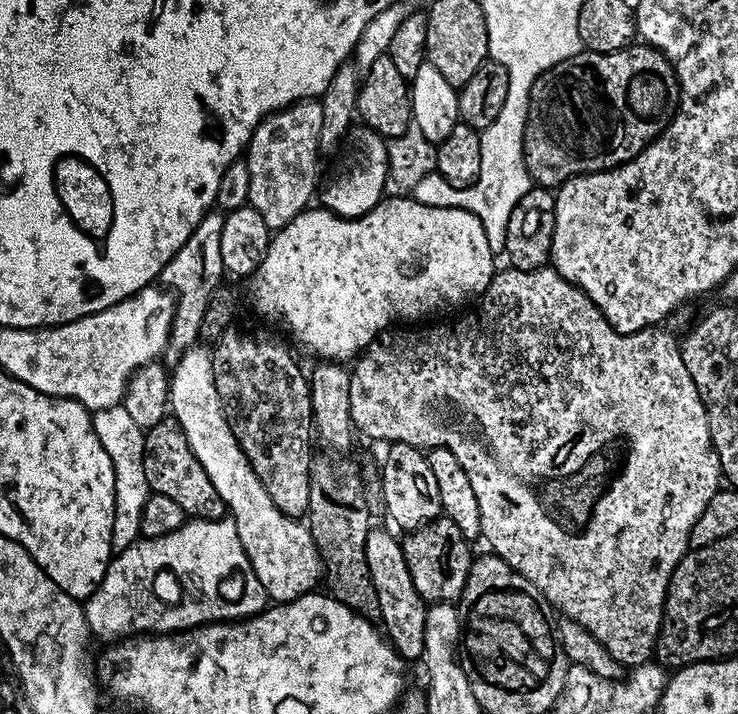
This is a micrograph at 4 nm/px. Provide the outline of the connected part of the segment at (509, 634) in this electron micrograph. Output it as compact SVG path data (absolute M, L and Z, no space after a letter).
M459 614L459 618L460 622L476 622L474 626L460 626L459 654L466 654L470 658L459 660L470 660L472 670L480 672L480 682L502 686L502 694L514 696L524 696L540 688L540 682L544 682L542 674L546 672L546 666L542 666L544 660L540 658L534 642L516 622L500 614Z

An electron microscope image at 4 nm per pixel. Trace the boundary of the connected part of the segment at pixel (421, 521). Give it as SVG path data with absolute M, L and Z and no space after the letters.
M395 442L389 443L387 448L384 465L380 468L380 496L384 499L384 508L389 518L404 528L405 533L415 532L442 515L438 481L434 479L434 470L430 470L428 457L421 449Z

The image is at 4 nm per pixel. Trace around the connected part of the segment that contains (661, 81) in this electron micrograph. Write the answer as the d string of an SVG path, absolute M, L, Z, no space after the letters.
M643 42L617 52L581 50L538 74L530 86L528 113L524 123L524 161L533 185L555 190L570 178L587 172L619 168L651 144L676 114L678 85L676 72L664 53Z

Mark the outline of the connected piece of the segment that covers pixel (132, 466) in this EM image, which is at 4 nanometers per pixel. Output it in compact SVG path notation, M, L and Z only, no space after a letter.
M122 406L115 408L103 408L101 412L95 413L92 418L92 425L98 434L98 438L102 442L102 446L106 450L106 454L110 454L110 462L114 466L114 526L112 527L112 546L113 549L129 548L135 540L141 539L140 523L142 522L142 510L146 506L150 489L146 482L146 470L144 469L144 437L145 429L138 426L138 422L134 422L134 418L130 418L130 414L126 414L126 410Z

